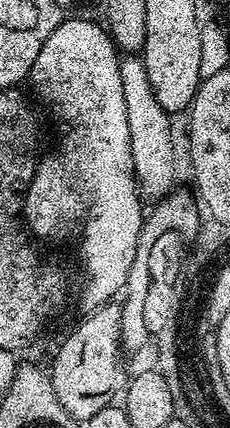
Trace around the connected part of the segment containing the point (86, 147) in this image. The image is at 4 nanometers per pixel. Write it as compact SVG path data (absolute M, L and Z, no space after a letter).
M66 17L59 28L47 36L43 48L39 48L39 56L35 56L35 64L29 70L28 81L33 82L34 92L47 105L53 106L53 114L61 121L65 135L46 158L44 155L38 161L37 170L25 193L23 217L26 227L36 237L38 234L41 238L65 242L81 234L81 266L85 269L81 302L86 311L92 312L116 299L128 287L138 265L137 241L141 238L143 199L137 189L135 164L131 160L131 132L127 128L127 104L123 104L119 51L108 29L100 21L73 17Z

